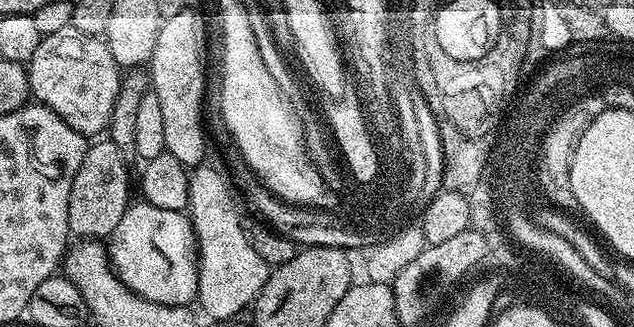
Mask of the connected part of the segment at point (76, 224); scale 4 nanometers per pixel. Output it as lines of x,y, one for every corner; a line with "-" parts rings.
109,138
95,141
83,157
82,167
71,188
69,231
78,238
100,240
111,234
130,205
130,174
128,158

